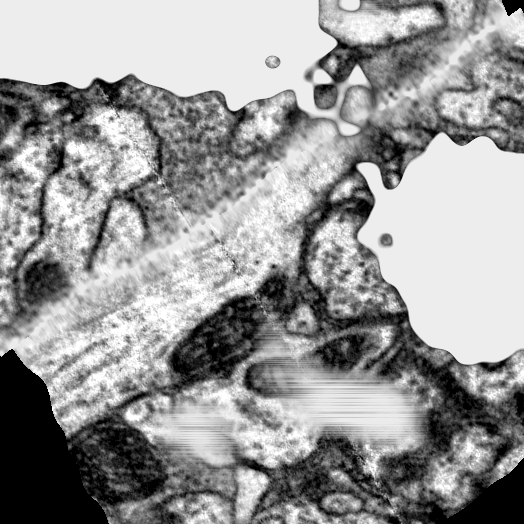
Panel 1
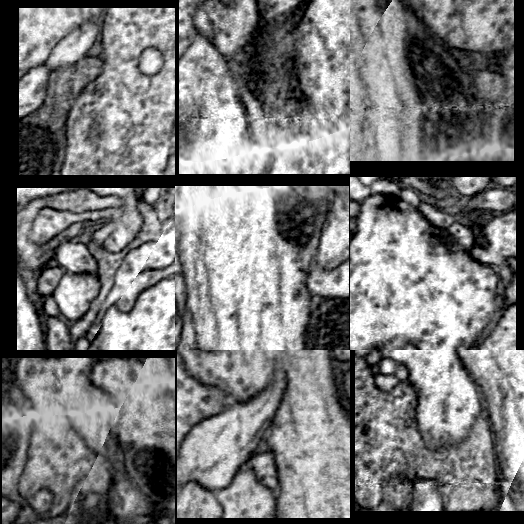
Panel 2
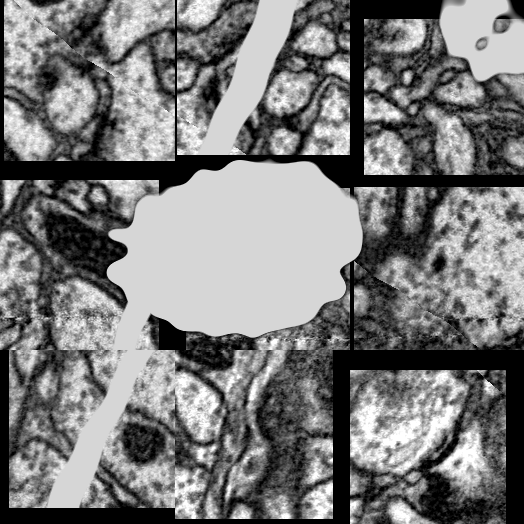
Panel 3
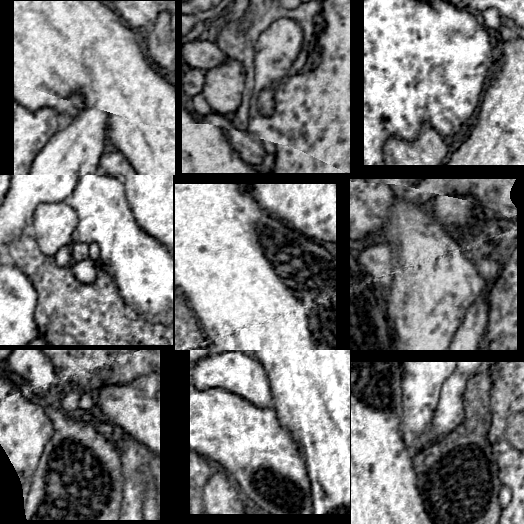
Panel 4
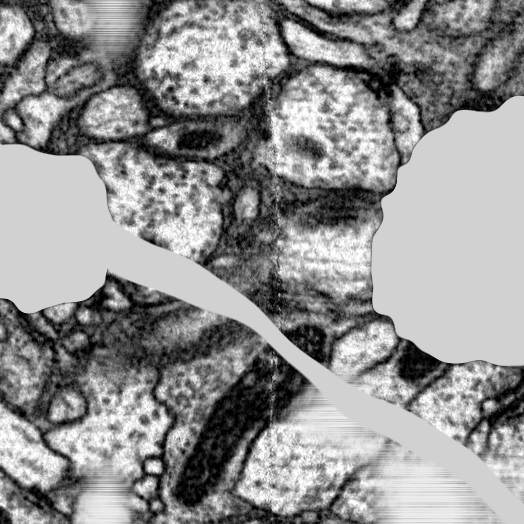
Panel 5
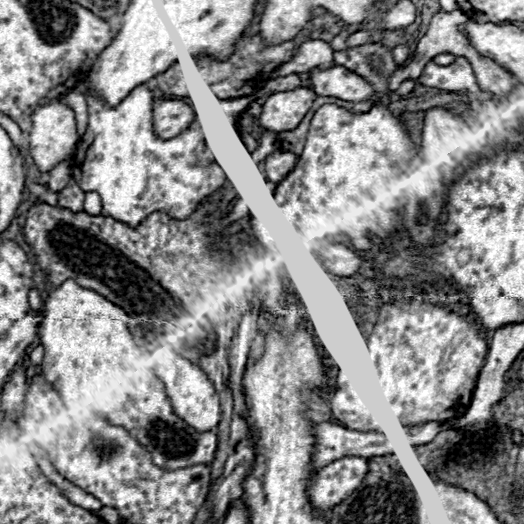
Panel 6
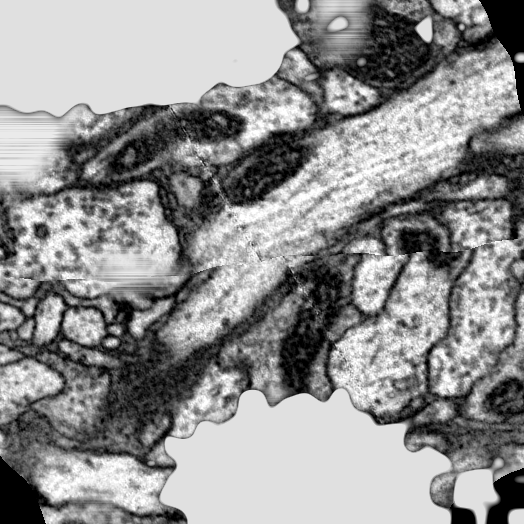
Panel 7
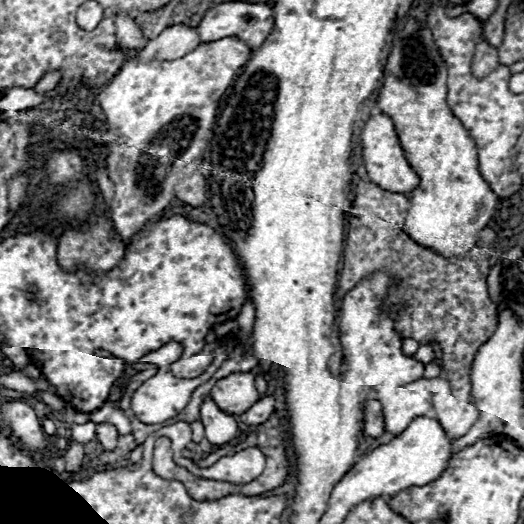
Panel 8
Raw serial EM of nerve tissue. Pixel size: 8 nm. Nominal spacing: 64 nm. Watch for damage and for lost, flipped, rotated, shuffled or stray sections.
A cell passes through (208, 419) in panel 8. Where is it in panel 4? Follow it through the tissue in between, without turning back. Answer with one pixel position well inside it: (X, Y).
(204, 55)

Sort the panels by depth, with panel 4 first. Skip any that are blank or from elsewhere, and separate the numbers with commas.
4, 2, 8, 1, 7, 5, 6, 3

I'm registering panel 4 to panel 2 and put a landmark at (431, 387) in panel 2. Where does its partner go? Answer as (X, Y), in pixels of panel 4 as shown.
(127, 257)

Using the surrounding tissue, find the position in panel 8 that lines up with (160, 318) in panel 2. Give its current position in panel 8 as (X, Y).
(150, 323)

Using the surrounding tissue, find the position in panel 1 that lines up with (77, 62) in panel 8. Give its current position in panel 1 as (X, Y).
(309, 496)

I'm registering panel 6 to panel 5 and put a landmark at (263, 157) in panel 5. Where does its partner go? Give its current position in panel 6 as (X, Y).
(400, 285)

